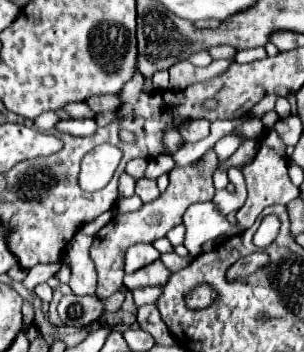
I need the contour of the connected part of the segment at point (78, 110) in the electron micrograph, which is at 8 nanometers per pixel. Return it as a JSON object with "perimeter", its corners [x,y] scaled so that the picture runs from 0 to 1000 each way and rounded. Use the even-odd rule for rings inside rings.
{"perimeter":[[[283,290],[227,293],[207,313],[237,335],[313,335],[316,321],[306,318]]]}

